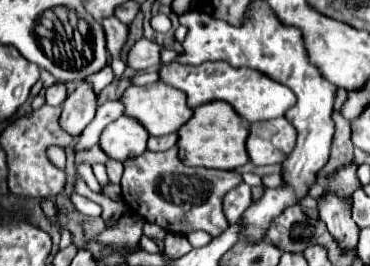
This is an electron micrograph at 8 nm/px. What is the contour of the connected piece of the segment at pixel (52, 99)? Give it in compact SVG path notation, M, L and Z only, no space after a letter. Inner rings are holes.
M64 83L48 87L44 99L46 99L48 105L62 105L62 101L66 99L66 87L64 87Z

